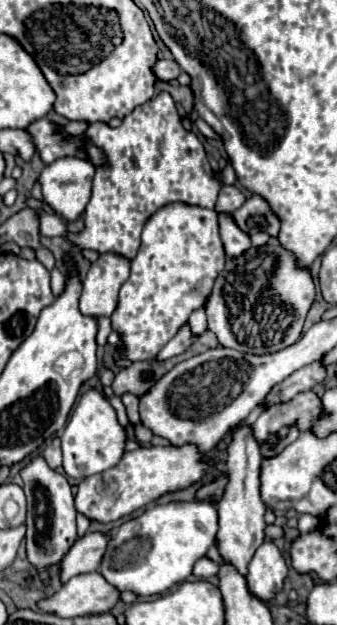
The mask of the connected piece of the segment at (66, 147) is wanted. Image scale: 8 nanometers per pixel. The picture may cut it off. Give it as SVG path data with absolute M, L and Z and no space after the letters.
M47 118L35 120L25 130L29 132L35 148L41 152L41 158L43 158L45 164L51 164L53 160L63 158L63 156L79 156L79 158L85 158L85 152L81 150L83 140L81 138L71 138L69 142L63 140L59 134L55 134L53 124Z

